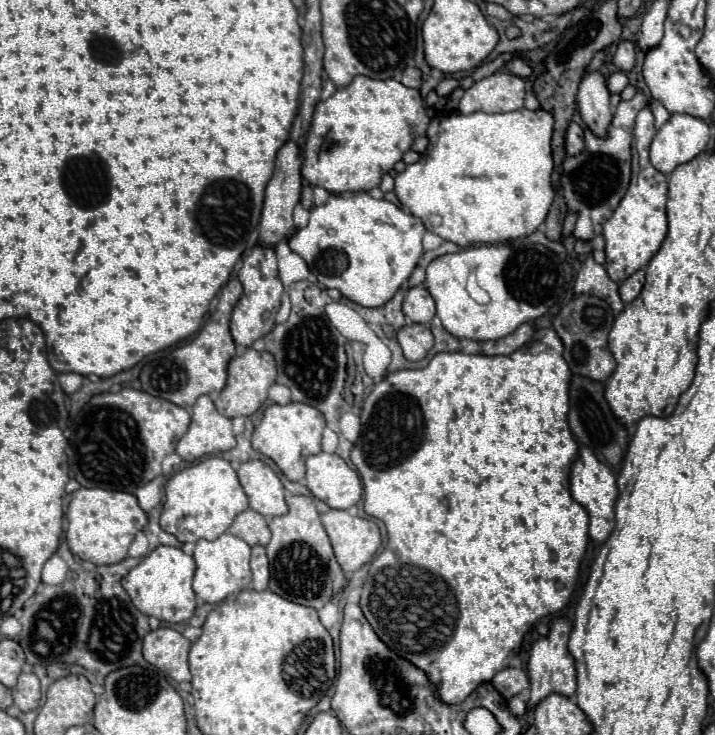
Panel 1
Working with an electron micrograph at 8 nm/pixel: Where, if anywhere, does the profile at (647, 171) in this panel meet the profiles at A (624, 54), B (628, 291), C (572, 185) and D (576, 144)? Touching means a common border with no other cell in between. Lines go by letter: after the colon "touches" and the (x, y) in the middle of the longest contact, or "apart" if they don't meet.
A: apart
B: touches (631, 274)
C: touches (630, 170)
D: apart

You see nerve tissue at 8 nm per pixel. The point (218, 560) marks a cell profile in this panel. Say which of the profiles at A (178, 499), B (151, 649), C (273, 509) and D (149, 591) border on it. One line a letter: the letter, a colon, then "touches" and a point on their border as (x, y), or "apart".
A: touches (206, 539)
B: apart
C: apart
D: touches (193, 574)

